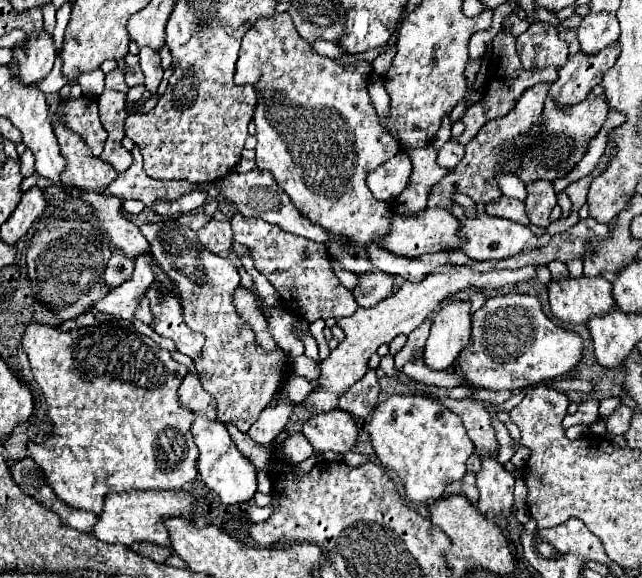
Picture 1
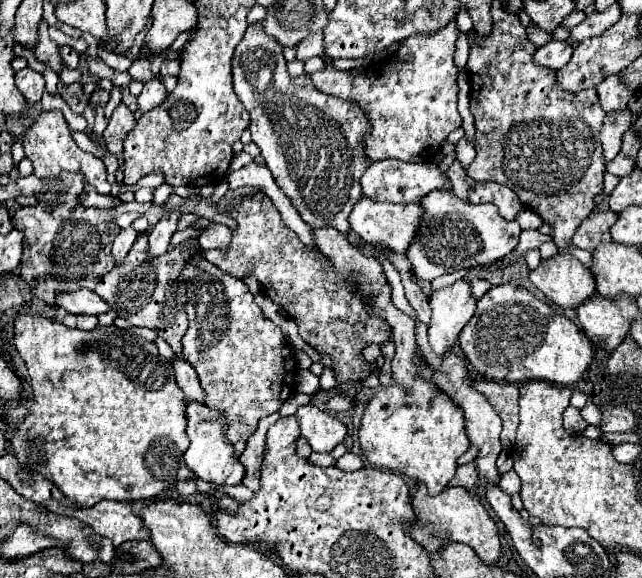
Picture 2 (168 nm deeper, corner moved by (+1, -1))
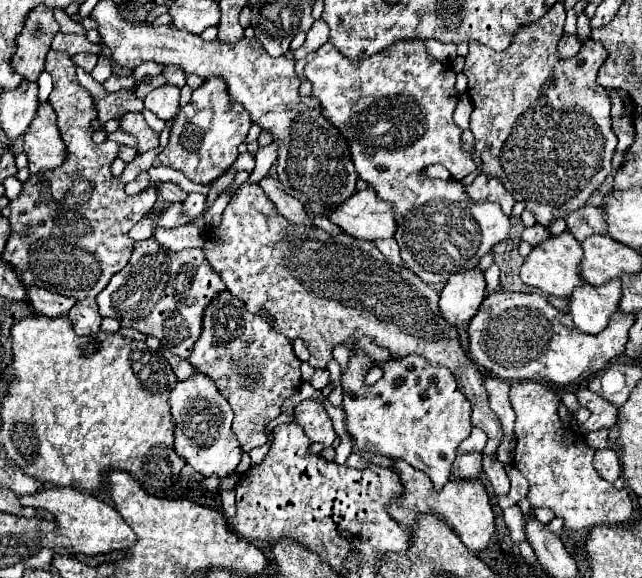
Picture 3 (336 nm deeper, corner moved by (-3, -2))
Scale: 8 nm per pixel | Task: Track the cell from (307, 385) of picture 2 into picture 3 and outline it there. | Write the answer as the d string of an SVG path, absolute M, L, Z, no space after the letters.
M317 369L310 381L310 384L312 384L312 386L314 386L314 388L316 388L317 390L322 390L329 383L330 383L330 373L327 369Z

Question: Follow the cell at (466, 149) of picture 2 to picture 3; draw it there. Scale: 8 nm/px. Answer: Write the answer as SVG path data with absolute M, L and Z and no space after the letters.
M467 92L458 95L458 100L453 119L462 130L467 130L470 126L469 118L473 111L472 102Z

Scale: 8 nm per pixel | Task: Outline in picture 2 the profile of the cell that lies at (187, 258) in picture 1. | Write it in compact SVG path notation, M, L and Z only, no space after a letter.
M204 257L196 259L196 277L192 273L194 267L186 273L190 325L182 339L182 357L196 369L206 391L206 405L226 415L228 441L248 441L258 421L276 413L292 395L296 375L294 349L284 341L282 329L264 317L244 281L222 273Z

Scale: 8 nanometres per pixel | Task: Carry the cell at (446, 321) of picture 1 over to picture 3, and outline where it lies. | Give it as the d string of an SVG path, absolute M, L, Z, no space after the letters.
M478 268L450 276L450 280L440 292L438 302L442 318L454 328L466 326L470 318L478 312L484 296L486 282L484 274Z

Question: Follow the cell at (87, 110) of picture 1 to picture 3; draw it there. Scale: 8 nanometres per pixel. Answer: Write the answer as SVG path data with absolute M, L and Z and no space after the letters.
M50 50L46 56L46 72L54 80L54 90L48 100L58 114L58 126L66 142L68 158L62 168L56 168L54 172L30 176L24 182L22 196L2 210L12 224L12 234L2 258L16 268L26 288L40 286L82 300L104 290L110 276L126 266L134 246L128 232L152 210L156 192L150 186L138 196L128 196L124 184L110 174L118 144L96 146L92 142L90 120L98 116L98 110L90 92L76 80L70 54Z

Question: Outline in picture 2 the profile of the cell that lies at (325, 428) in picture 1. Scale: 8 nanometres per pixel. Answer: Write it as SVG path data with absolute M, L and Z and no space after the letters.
M304 405L296 411L296 419L302 427L302 437L308 439L314 451L330 453L338 443L344 441L346 427L342 421L330 413L318 409L316 405Z

